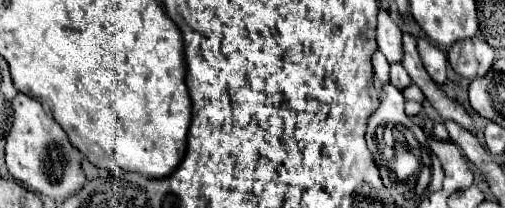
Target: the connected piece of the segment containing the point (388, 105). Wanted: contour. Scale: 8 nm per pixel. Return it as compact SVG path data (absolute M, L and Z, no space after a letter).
M385 83L383 89L381 89L381 105L379 105L379 111L369 119L369 125L367 125L367 135L369 135L367 139L369 139L371 151L377 153L377 147L373 147L373 145L375 145L375 129L379 125L403 125L408 129L413 129L417 141L427 147L427 139L425 139L423 131L419 131L415 127L415 123L405 115L404 104L405 99L402 92L399 89L395 89L391 83Z

